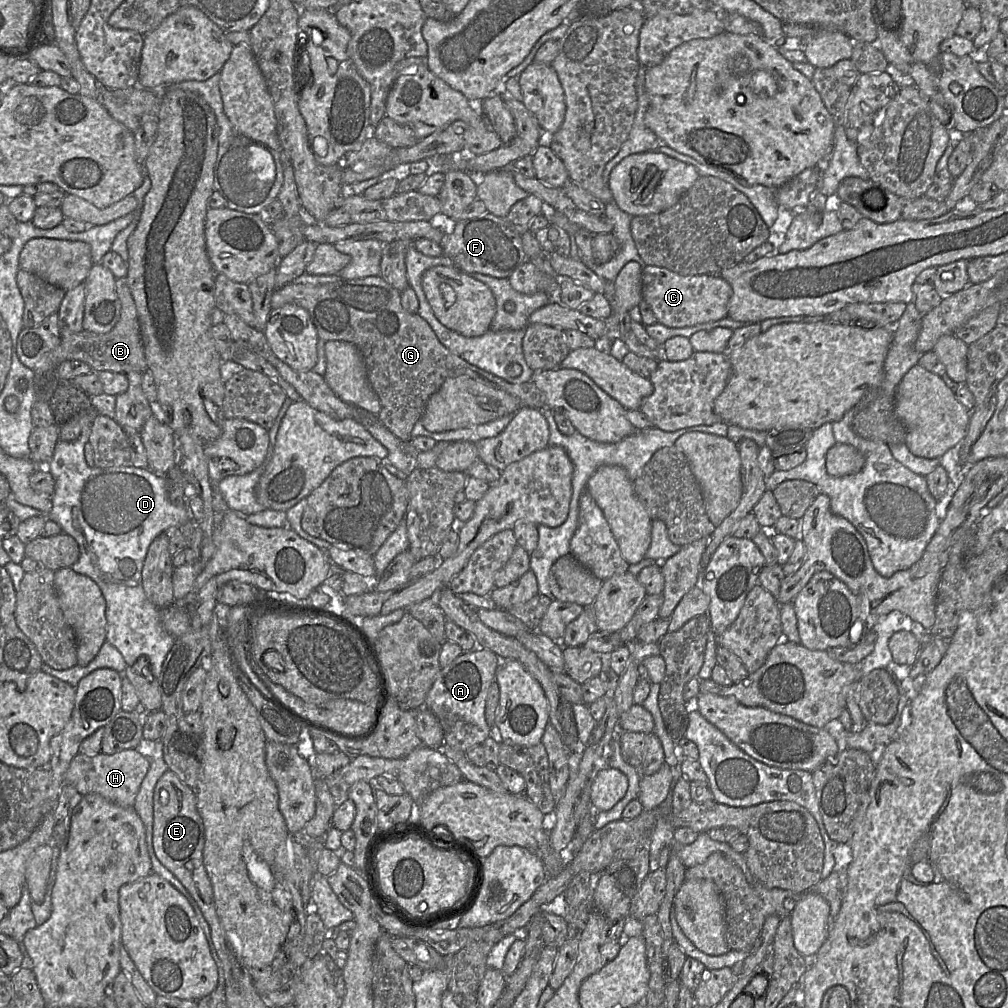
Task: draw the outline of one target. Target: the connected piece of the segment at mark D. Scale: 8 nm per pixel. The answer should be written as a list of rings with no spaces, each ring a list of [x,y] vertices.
[[[84,427],[79,438],[74,441],[58,439],[51,460],[44,466],[55,480],[55,490],[51,496],[52,509],[47,519],[56,522],[61,527],[62,533],[71,536],[77,542],[79,558],[70,568],[76,573],[90,577],[99,586],[106,602],[106,641],[88,665],[77,664],[66,670],[54,669],[44,662],[41,665],[41,671],[69,683],[74,688],[83,677],[96,669],[109,668],[123,674],[128,666],[134,665],[141,657],[147,659],[148,670],[154,678],[160,675],[175,638],[163,628],[160,610],[148,600],[144,592],[142,569],[153,540],[164,532],[179,529],[191,519],[188,502],[173,503],[169,499],[168,482],[163,475],[134,466],[89,467],[85,461],[84,447],[89,443],[91,427]]]

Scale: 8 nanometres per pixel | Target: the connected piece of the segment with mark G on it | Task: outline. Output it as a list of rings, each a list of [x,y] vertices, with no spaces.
[[[381,276],[339,280],[321,285],[290,283],[276,289],[271,298],[272,309],[280,308],[285,304],[295,304],[306,309],[317,329],[319,338],[326,342],[333,340],[349,342],[359,349],[365,362],[368,380],[381,403],[381,410],[377,417],[391,433],[402,441],[412,440],[411,432],[415,423],[421,420],[428,400],[448,378],[468,377],[515,396],[523,406],[546,409],[545,396],[532,381],[522,384],[508,383],[467,363],[448,350],[418,313],[409,313],[402,307],[401,292],[385,282]]]

